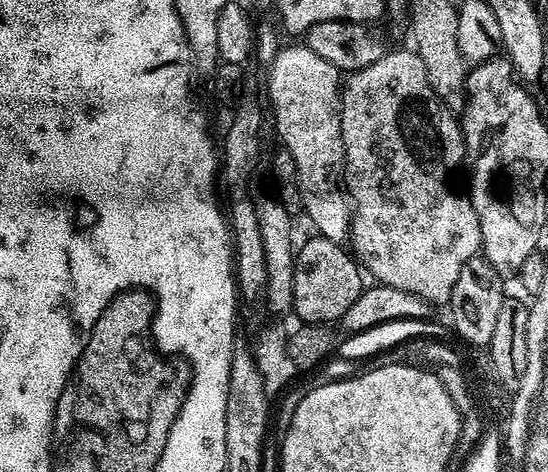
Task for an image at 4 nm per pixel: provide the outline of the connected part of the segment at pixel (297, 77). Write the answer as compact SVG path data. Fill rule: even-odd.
M304 45L282 46L274 57L269 71L269 99L273 102L273 115L277 118L280 144L290 151L298 169L301 207L317 226L316 234L344 244L351 235L351 203L337 192L325 167L345 166L345 146L341 136L342 72L331 61L311 53Z

